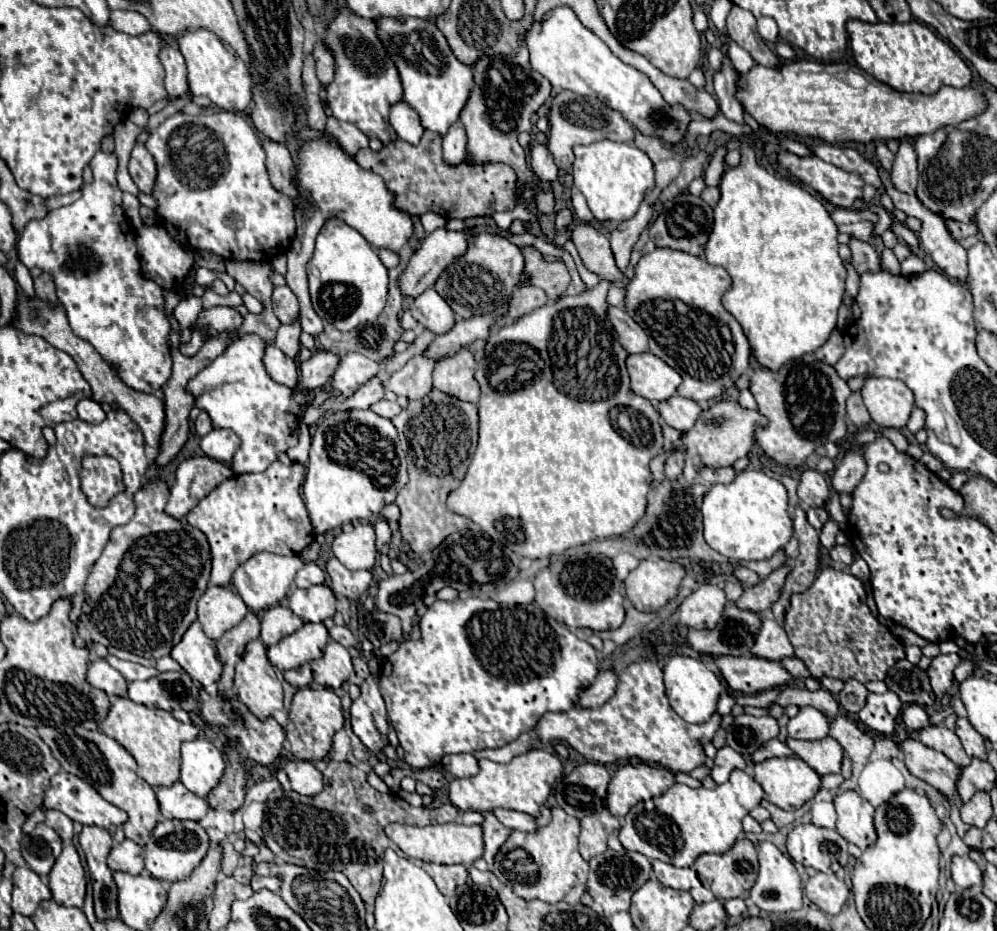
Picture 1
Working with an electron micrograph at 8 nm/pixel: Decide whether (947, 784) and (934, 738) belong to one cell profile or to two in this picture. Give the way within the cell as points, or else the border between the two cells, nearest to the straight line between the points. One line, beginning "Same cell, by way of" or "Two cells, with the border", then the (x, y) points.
Two cells, with the border (916, 736), (919, 742), (929, 746), (929, 748), (933, 748), (933, 750), (942, 752), (953, 764), (960, 767)

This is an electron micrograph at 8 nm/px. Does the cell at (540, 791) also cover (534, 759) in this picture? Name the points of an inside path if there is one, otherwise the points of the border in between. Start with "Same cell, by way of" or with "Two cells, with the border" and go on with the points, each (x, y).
Same cell, by way of (541, 791)

